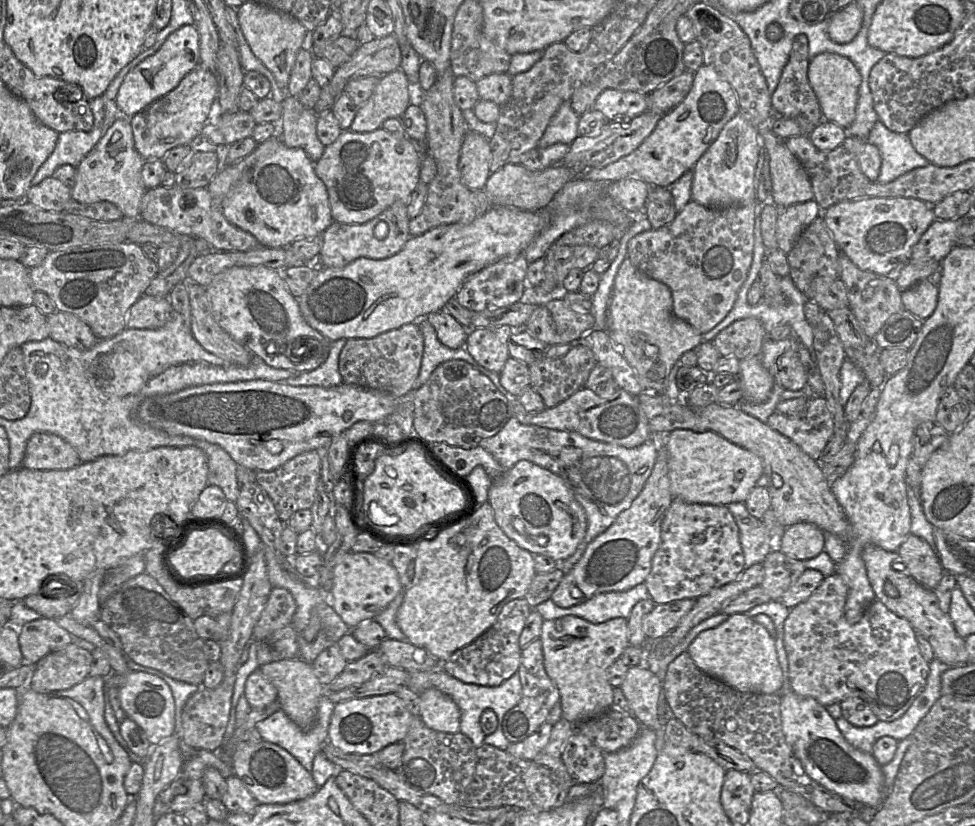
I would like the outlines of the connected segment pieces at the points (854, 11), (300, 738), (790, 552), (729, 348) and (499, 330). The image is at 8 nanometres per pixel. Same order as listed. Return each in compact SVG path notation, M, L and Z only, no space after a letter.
M856 2L833 12L829 17L828 35L839 44L851 42L861 29L863 12Z
M322 695L318 703L316 724L309 730L302 730L282 710L258 722L256 728L264 741L276 744L312 773L316 755L329 742L329 726L335 703L327 695Z
M798 522L786 527L779 551L790 558L806 561L819 555L824 546L824 534L819 527L809 522Z
M754 317L732 322L712 340L721 356L735 356L739 360L759 356L766 331L760 320Z
M508 325L469 329L465 347L479 365L499 374L510 357L510 336Z

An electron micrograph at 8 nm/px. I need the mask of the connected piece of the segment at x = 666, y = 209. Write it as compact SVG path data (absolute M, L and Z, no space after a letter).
M650 186L644 211L653 229L671 223L678 213L670 188Z

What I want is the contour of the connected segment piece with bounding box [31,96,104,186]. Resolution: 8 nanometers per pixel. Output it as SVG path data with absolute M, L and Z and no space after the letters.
M99 96L89 103L93 113L92 129L89 132L71 130L59 133L53 152L38 169L32 179L32 186L51 177L62 165L68 164L77 168L99 142L104 132L104 101Z

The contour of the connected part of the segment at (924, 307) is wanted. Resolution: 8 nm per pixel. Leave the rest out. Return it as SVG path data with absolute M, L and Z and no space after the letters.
M924 279L914 286L901 291L901 300L905 310L926 320L935 310L938 301L938 286Z

